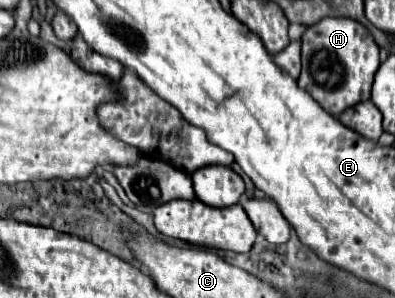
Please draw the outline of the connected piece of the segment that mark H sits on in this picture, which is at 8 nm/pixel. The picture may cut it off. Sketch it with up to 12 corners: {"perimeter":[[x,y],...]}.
{"perimeter":[[327,17],[301,39],[297,83],[327,113],[369,99],[379,47]]}

